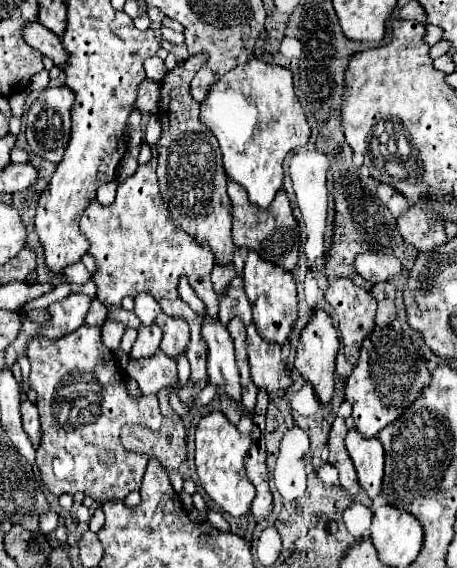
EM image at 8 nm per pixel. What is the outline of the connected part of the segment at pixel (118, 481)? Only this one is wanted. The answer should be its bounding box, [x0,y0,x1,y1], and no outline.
[28,326,162,504]

